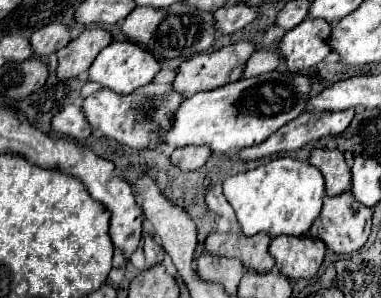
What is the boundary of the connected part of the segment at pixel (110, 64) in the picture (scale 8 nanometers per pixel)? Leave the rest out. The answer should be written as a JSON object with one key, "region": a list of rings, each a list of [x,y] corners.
{"region":[[[127,40],[111,42],[109,46],[105,46],[91,64],[91,68],[87,70],[89,82],[97,82],[103,88],[109,88],[117,94],[131,94],[133,90],[149,84],[157,72],[159,72],[159,62],[149,52],[141,50],[137,44]]]}

